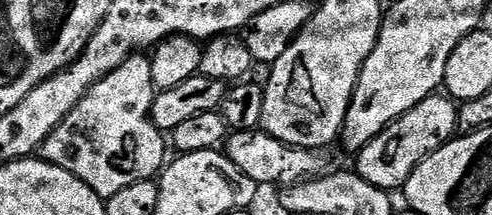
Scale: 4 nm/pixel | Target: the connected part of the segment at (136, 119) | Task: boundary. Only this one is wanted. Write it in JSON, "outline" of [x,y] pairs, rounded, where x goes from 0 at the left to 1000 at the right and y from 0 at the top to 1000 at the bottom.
{"outline":[[[305,260],[258,265],[246,312],[207,358],[91,647],[85,744],[140,795],[211,926],[270,851],[309,837],[341,744],[339,693],[343,712],[333,623],[307,567],[317,428]]]}

